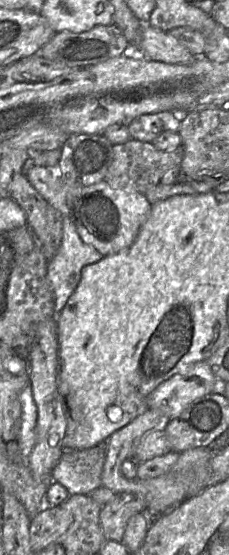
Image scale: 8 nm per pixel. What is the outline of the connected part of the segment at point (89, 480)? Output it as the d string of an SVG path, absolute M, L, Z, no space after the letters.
M107 441L95 447L64 451L53 469L52 479L73 494L88 494L101 485Z

